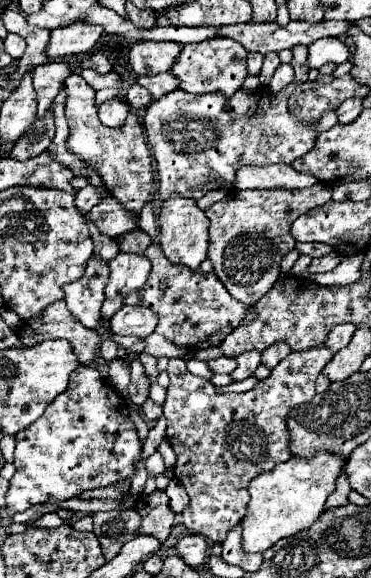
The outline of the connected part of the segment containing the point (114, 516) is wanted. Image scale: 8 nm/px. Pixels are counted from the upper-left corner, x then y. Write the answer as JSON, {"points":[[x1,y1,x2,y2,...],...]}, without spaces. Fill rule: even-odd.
{"points":[[135,508,129,510,111,510,111,512,95,512,93,514,93,534,99,538,103,548,103,556,113,560,121,546,137,536,141,526,141,516]]}

